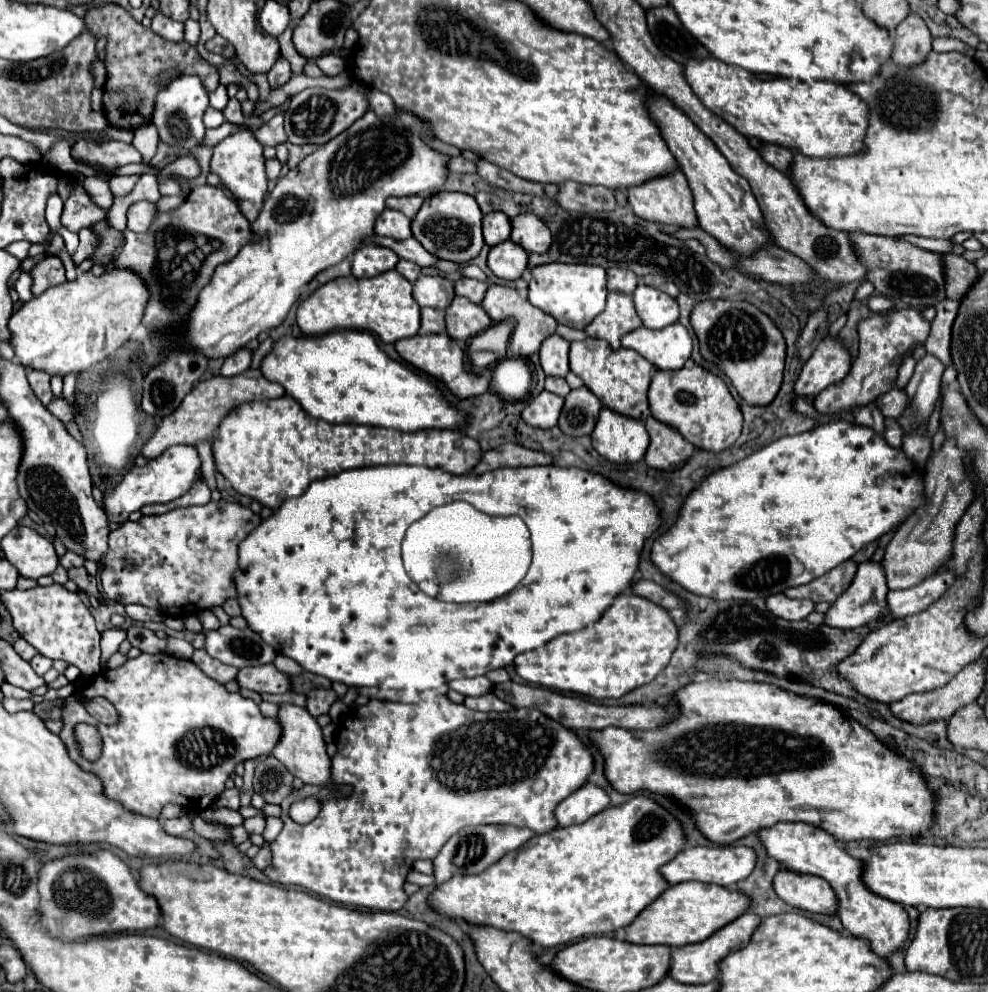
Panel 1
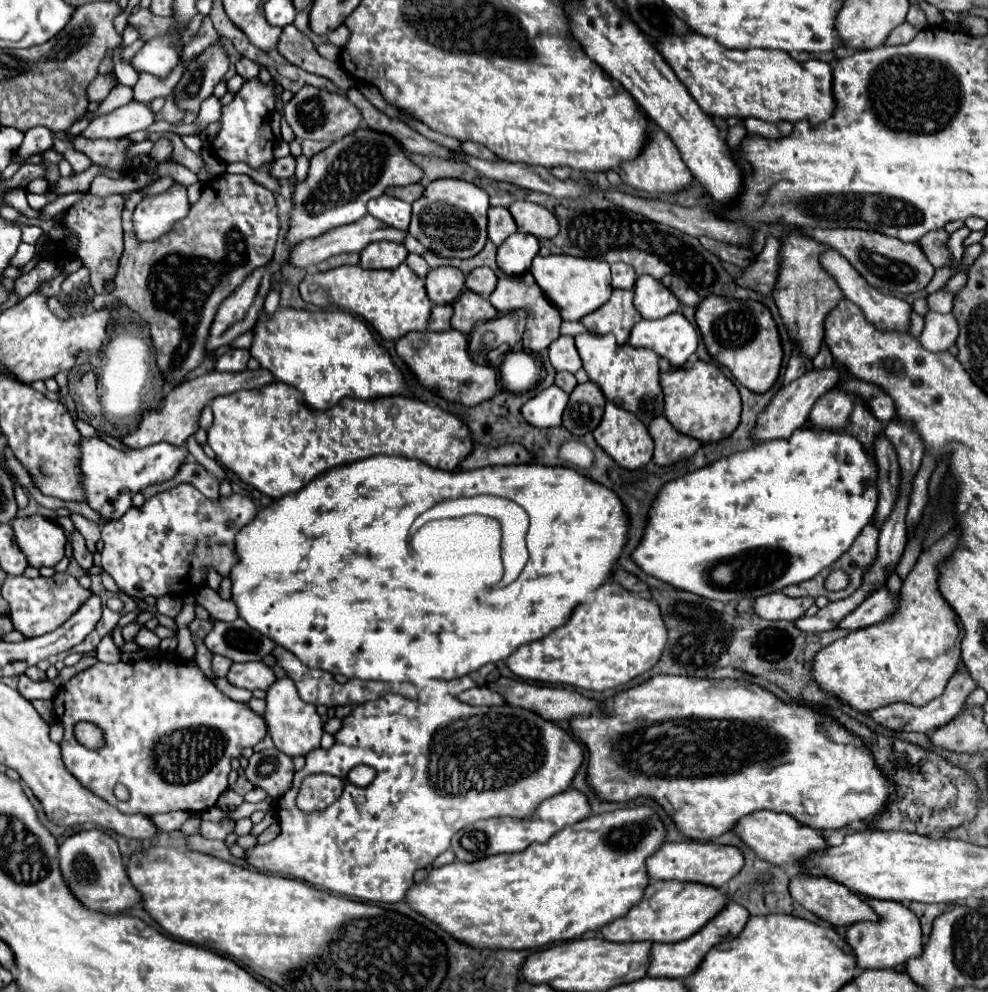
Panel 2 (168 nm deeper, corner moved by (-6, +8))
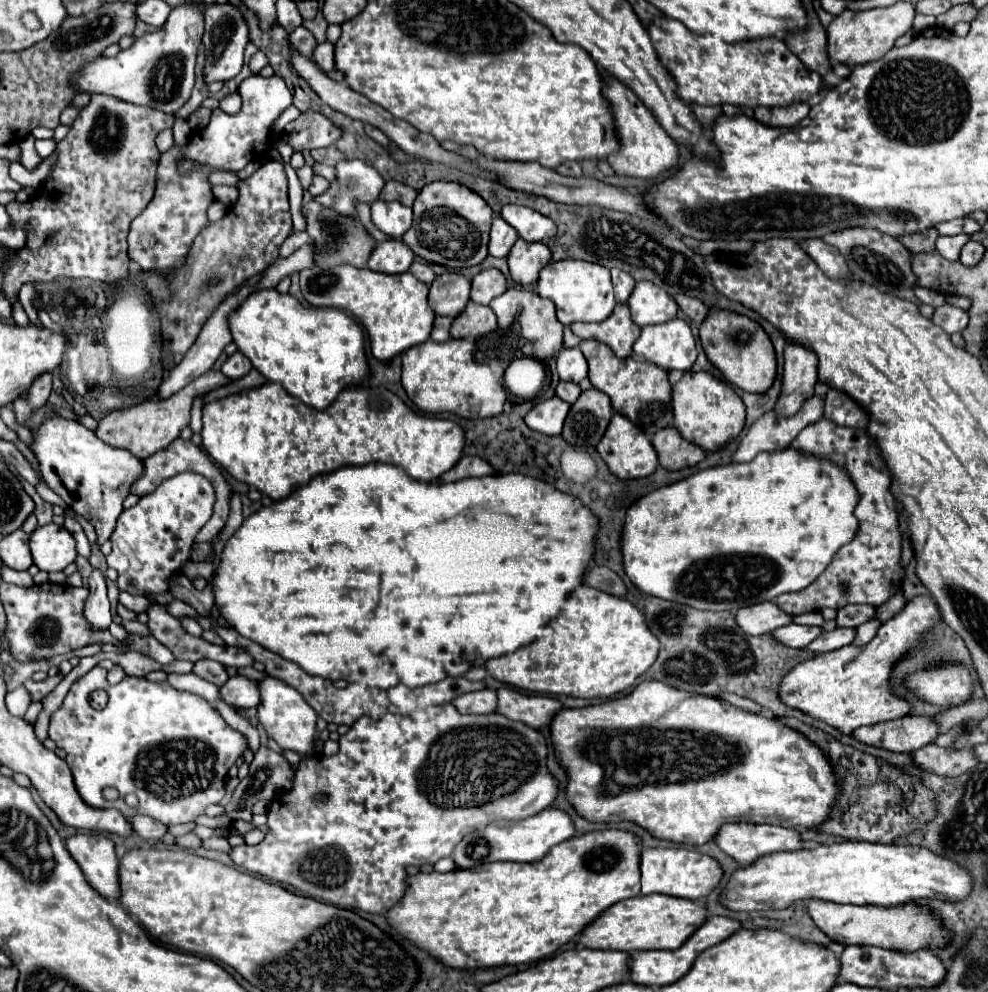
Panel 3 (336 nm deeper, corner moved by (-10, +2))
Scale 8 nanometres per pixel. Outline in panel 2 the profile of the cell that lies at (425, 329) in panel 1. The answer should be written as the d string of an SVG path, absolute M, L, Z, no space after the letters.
M434 305L428 321L430 331L446 331L452 319L452 305Z

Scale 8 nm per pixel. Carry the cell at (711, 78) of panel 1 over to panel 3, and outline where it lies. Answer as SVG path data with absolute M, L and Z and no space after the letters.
M660 17L652 27L648 27L654 51L666 71L676 81L676 93L686 103L700 105L748 105L748 107L784 107L794 101L810 101L822 87L822 77L808 71L800 59L784 45L782 39L754 39L752 43L724 43L712 35L694 35L680 21L670 17Z

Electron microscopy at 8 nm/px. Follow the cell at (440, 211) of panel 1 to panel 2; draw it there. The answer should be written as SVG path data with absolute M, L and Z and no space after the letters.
M438 179L432 181L424 195L412 203L412 223L408 233L416 237L428 251L440 257L468 259L480 253L488 239L486 211L488 193L484 193L484 189L460 179Z

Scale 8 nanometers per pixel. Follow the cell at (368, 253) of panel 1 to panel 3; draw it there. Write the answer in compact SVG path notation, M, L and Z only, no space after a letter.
M388 239L376 245L368 259L368 269L380 273L406 273L414 261L414 253L404 241Z

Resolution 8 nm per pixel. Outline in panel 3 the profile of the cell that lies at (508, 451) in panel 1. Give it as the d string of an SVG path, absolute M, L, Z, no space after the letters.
M462 457L446 475L438 479L438 483L448 483L448 481L458 481L464 477L482 477L497 473L486 461L480 457Z

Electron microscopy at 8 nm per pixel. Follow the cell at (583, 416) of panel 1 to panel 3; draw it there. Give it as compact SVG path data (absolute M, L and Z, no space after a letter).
M588 389L580 399L570 407L570 413L564 421L562 437L582 449L596 447L612 419L612 405L608 395L598 389Z

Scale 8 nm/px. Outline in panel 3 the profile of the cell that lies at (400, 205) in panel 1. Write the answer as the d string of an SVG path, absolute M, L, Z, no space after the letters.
M386 181L384 189L382 189L382 193L380 193L380 199L382 199L382 201L400 201L400 203L404 203L406 207L410 207L410 205L414 203L416 195L418 195L418 191L414 191L412 187L404 185L404 183L400 183L400 181Z

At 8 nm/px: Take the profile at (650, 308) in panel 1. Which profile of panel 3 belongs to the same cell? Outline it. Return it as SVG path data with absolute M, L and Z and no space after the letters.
M640 281L636 291L632 291L632 299L628 299L628 307L632 313L632 321L640 327L664 323L676 317L674 299L660 287L648 281Z

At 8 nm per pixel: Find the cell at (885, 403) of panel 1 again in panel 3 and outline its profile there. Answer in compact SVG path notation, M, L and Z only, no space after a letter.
M830 389L824 397L824 419L852 429L866 429L868 425L868 415L862 407L836 389Z

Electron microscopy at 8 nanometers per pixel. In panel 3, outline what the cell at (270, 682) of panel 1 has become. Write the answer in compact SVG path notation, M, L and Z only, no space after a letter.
M234 675L228 679L228 683L224 683L220 687L220 697L224 703L234 705L234 707L242 707L242 709L258 707L258 703L260 703L258 683L246 679L242 675Z

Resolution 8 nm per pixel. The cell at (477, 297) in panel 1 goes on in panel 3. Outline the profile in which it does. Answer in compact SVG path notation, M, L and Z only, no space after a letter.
M484 269L472 279L470 299L480 305L488 305L494 297L502 295L508 289L506 277L498 269Z

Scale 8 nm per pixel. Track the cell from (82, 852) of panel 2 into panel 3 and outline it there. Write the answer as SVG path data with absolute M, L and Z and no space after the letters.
M70 835L66 839L66 849L74 861L84 871L88 883L106 899L118 899L118 857L114 853L114 843L104 835Z

